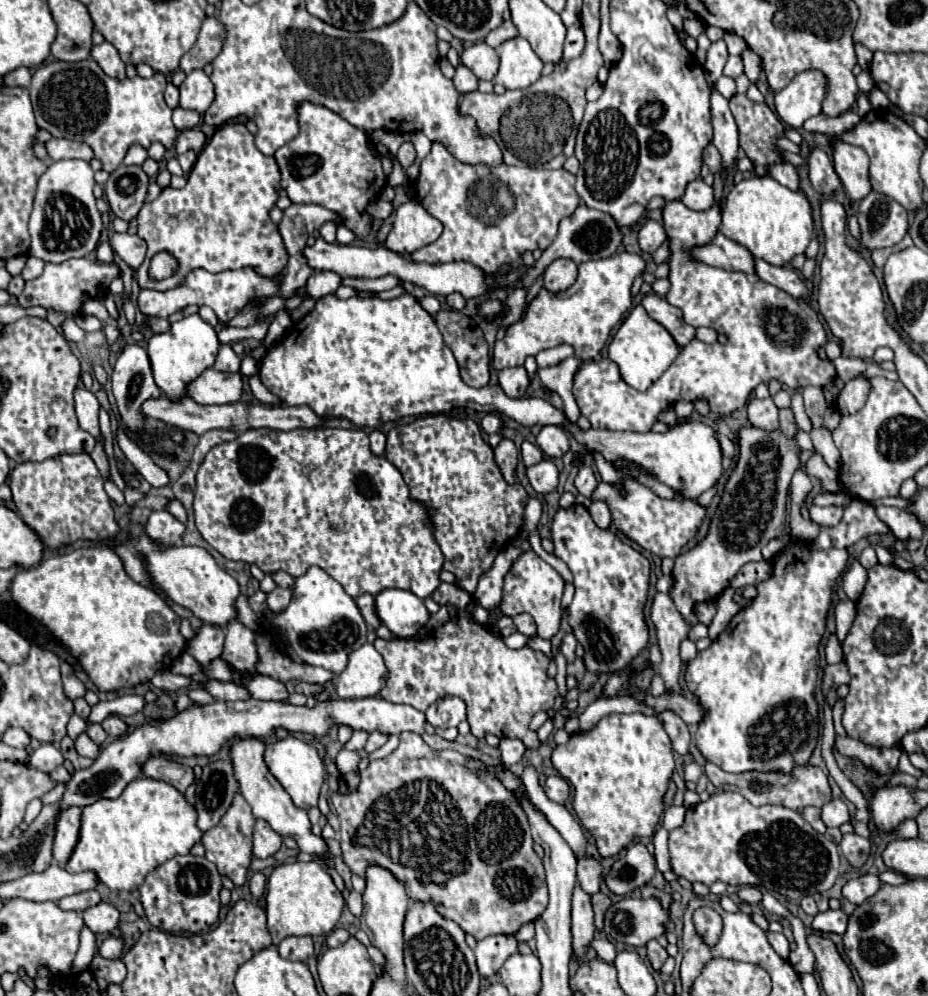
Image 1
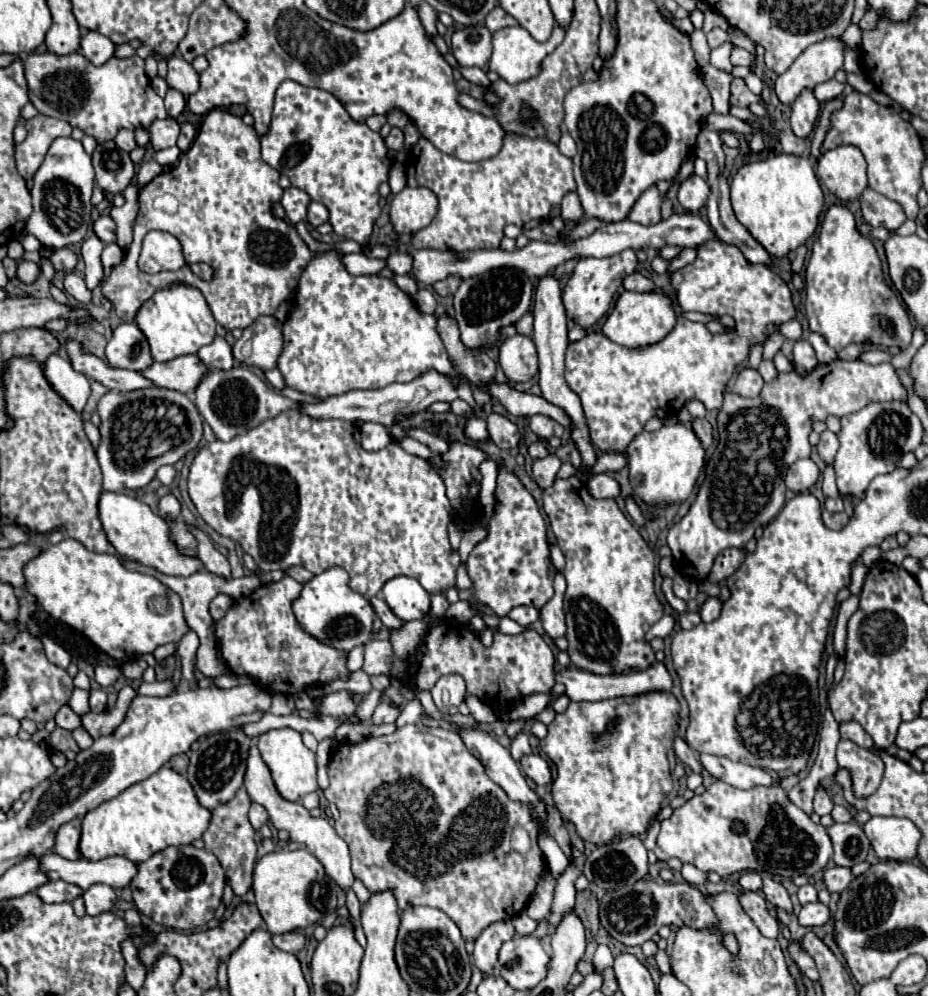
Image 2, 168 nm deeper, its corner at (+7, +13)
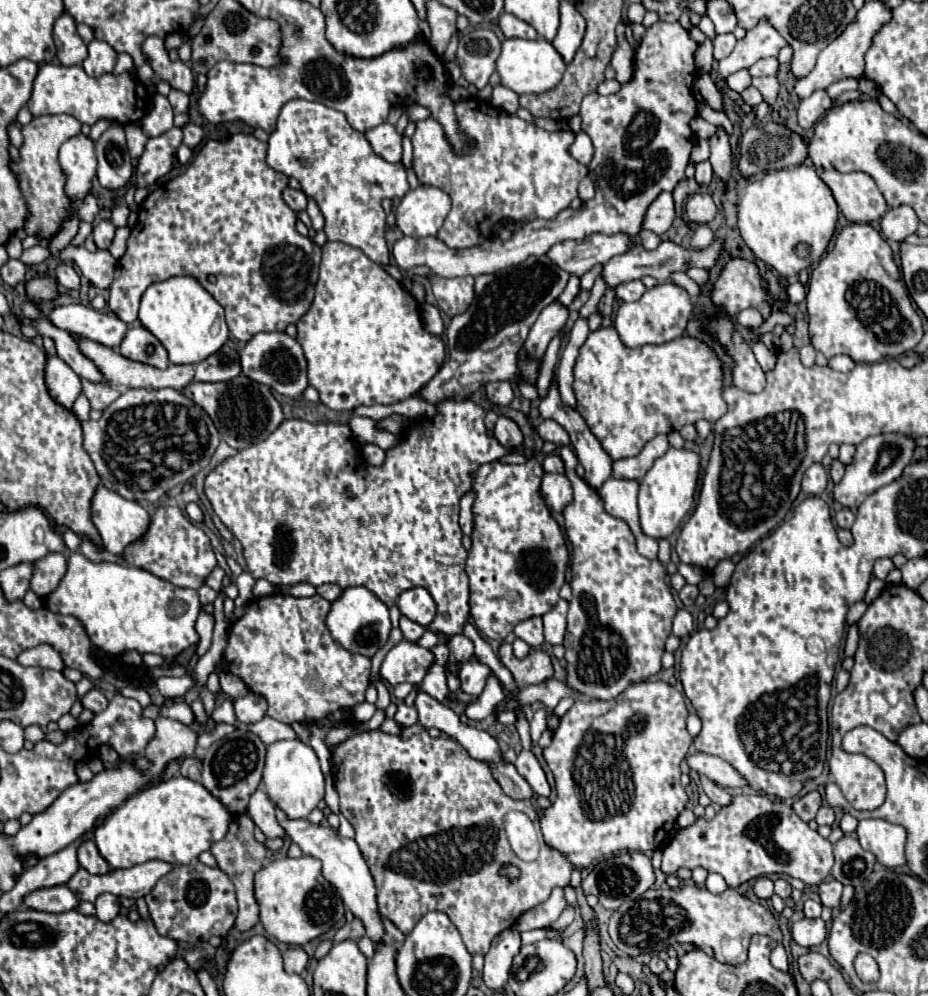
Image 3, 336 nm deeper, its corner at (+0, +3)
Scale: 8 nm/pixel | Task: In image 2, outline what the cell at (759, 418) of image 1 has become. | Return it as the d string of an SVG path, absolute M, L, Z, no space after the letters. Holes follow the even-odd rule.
M744 367L738 375L736 375L736 383L734 383L734 393L744 395L744 397L756 397L760 395L764 381L760 377L760 373L752 367Z

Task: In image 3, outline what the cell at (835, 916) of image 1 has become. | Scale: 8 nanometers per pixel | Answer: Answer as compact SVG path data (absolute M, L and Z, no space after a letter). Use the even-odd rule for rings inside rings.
M821 917L817 919L801 919L791 929L793 941L801 947L817 947L827 939L827 925Z

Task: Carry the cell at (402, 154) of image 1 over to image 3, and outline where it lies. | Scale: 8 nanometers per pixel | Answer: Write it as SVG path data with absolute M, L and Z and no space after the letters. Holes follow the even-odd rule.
M383 123L367 133L367 139L377 155L381 155L389 163L399 163L403 155L401 147L401 135L395 131L393 125Z

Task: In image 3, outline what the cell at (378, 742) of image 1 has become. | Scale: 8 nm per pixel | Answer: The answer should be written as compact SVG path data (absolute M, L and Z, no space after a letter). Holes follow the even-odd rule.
M401 703L401 705L397 707L395 721L397 721L399 727L415 725L415 723L417 723L417 709L415 709L415 707L409 707L409 705L405 705L405 703Z

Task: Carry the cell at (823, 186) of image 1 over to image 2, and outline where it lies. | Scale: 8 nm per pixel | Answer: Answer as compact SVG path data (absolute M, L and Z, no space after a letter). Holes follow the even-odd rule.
M804 89L798 95L798 99L792 103L792 115L790 115L792 131L798 137L808 137L812 133L816 119L818 119L818 111L820 111L820 103L814 97L814 91Z

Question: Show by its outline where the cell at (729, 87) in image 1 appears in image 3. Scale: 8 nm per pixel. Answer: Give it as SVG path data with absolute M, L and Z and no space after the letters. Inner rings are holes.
M759 21L757 27L747 31L745 39L737 41L731 55L719 61L717 71L723 77L729 77L735 71L751 67L755 61L763 57L777 57L785 45L787 41L767 21Z

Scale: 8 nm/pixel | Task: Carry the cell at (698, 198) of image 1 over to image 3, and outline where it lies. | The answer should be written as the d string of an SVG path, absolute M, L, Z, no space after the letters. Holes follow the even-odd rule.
M693 193L685 201L685 213L693 223L709 223L717 215L717 205L709 193Z

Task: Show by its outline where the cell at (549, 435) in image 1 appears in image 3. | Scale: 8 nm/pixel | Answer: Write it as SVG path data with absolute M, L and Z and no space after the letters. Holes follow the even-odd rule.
M545 419L545 421L537 427L537 433L539 433L539 437L541 437L543 441L551 441L551 443L555 443L559 449L571 443L567 431L565 431L557 421L553 421L553 419Z

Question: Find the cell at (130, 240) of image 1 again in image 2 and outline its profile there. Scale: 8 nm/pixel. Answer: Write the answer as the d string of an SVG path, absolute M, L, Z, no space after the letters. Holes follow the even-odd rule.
M100 215L94 221L94 233L102 243L112 243L112 239L116 239L114 229L116 229L116 225L112 223L112 219L108 215Z

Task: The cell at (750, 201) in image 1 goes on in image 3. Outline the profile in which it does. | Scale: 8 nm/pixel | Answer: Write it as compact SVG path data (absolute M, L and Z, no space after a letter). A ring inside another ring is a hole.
M807 165L765 173L747 183L737 203L739 231L751 251L779 275L791 277L821 259L837 225L837 203L817 171Z

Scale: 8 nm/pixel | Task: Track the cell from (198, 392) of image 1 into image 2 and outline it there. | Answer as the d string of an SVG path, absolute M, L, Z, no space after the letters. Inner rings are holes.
M182 355L170 361L154 361L150 367L140 371L142 377L152 381L156 387L168 387L190 395L200 383L200 375L204 375L206 367L196 359L196 355Z

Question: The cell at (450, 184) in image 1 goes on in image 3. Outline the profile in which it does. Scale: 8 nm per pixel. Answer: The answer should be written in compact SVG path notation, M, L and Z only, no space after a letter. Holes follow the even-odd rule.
M477 97L455 103L455 113L457 113L461 131L475 141L475 149L471 155L457 157L451 151L451 145L447 143L441 125L433 119L417 121L417 129L411 139L413 141L413 171L417 173L417 179L423 185L443 189L453 201L453 207L443 227L437 233L437 237L447 247L471 249L475 245L481 245L485 239L493 235L493 229L499 221L555 219L577 197L577 185L587 175L587 167L569 155L569 145L573 143L573 137L575 137L571 131L565 131L565 129L555 131L555 133L545 131L519 117L511 117L509 113L495 109L493 105Z

